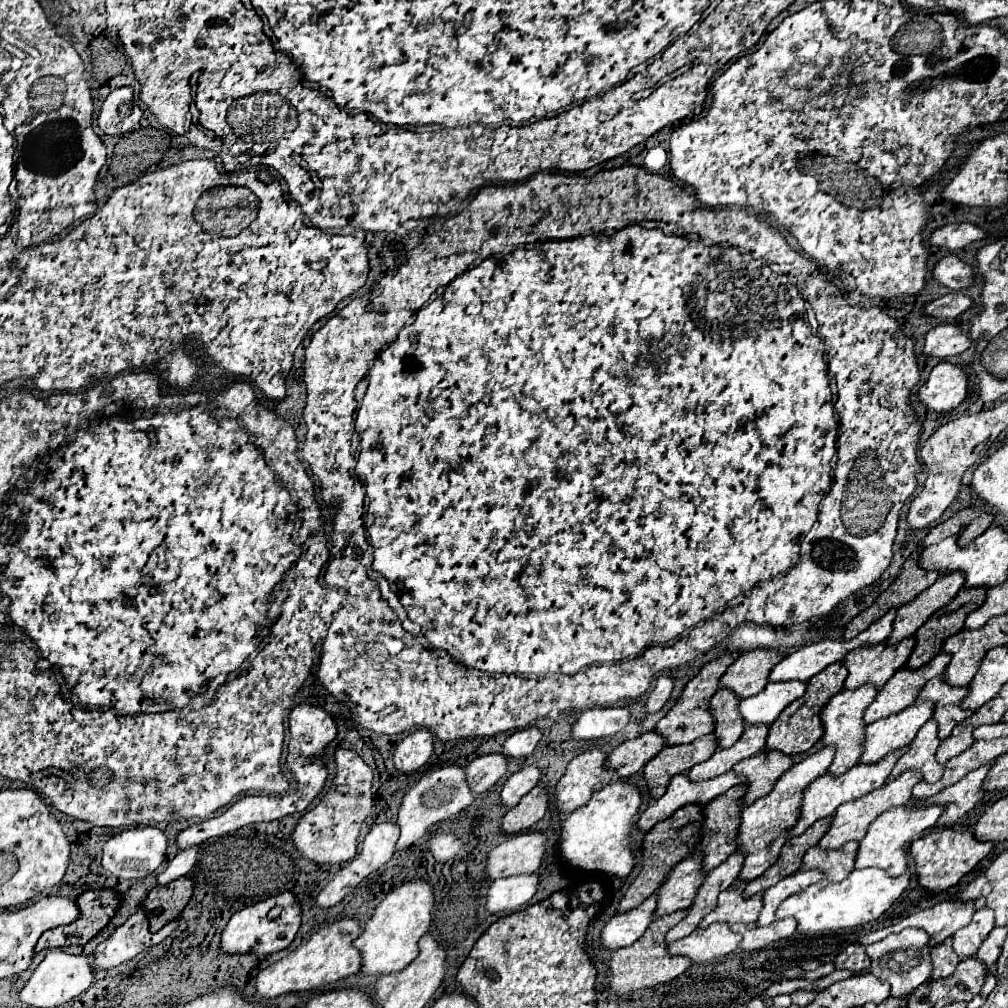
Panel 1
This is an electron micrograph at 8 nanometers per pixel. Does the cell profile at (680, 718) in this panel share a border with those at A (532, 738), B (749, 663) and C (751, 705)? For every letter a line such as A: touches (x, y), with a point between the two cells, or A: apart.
A: apart
B: touches (727, 668)
C: apart

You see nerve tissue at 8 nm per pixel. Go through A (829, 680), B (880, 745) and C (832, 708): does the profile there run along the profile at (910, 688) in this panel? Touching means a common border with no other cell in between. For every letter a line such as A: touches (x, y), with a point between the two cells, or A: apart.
A: apart
B: touches (890, 714)
C: touches (867, 707)

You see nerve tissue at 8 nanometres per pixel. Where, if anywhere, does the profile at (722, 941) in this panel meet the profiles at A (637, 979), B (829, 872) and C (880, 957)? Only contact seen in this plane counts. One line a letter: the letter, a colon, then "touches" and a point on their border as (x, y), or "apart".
A: touches (677, 955)
B: apart
C: apart

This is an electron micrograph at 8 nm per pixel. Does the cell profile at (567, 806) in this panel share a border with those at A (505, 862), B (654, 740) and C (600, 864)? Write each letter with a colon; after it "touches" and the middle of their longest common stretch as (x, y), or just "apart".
A: apart
B: touches (608, 768)
C: touches (589, 799)

